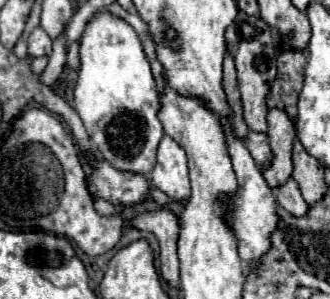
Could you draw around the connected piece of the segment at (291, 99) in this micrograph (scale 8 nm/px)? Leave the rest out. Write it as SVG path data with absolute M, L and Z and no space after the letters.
M283 50L277 62L277 78L271 86L267 106L283 108L293 120L297 114L297 94L303 86L303 70L307 64L307 54L303 50Z

